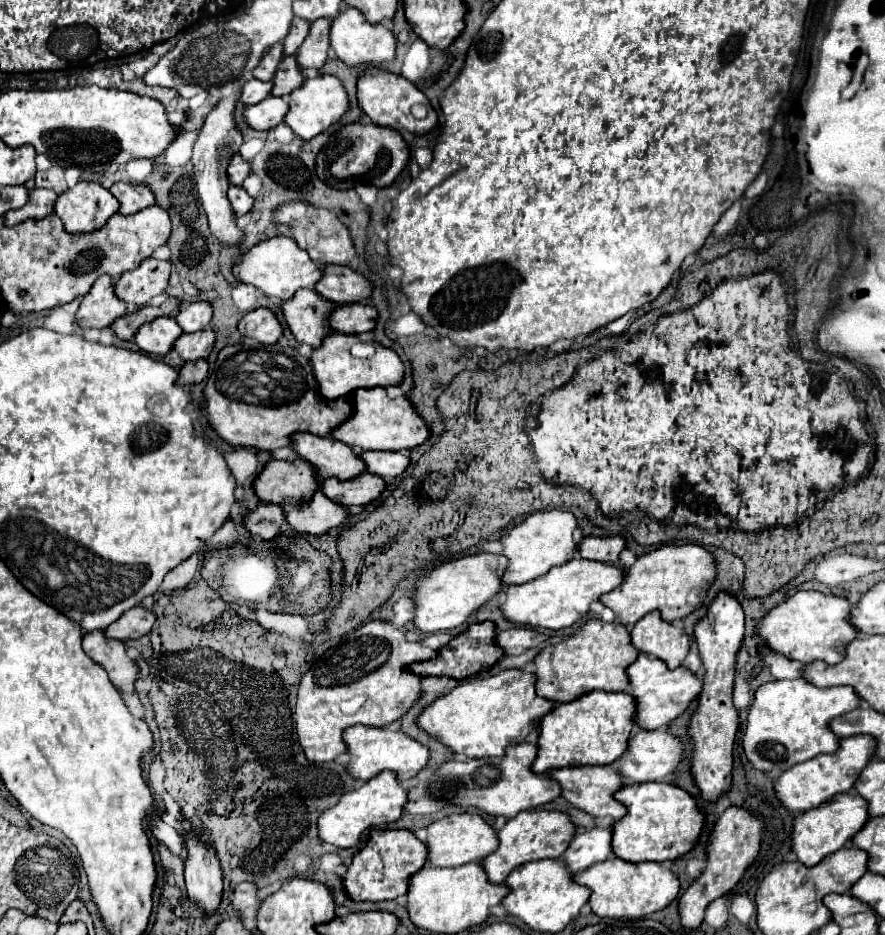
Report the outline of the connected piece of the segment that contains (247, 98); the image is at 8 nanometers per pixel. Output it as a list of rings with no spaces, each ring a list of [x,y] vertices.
[[[250,80],[244,84],[242,88],[242,102],[246,106],[252,106],[252,104],[258,104],[262,102],[264,98],[270,96],[270,88],[272,88],[272,82],[262,82],[262,80]]]

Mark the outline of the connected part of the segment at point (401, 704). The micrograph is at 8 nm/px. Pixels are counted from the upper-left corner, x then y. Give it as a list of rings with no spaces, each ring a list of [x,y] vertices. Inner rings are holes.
[[[370,620],[368,624],[352,630],[340,644],[328,648],[320,658],[314,660],[310,670],[304,674],[298,690],[296,732],[306,758],[316,764],[334,762],[336,758],[346,754],[342,732],[348,726],[388,726],[394,720],[400,720],[408,712],[408,708],[414,706],[414,700],[422,696],[422,676],[410,672],[410,664],[430,660],[434,656],[438,656],[438,650],[426,648],[420,642],[406,640],[406,632],[386,620]]]

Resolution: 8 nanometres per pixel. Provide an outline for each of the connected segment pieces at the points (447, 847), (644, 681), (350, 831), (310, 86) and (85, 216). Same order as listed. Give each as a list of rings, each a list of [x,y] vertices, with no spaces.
[[[472,812],[450,814],[428,826],[426,846],[428,846],[428,862],[432,866],[454,868],[466,862],[482,862],[488,854],[492,854],[498,848],[498,834],[480,814]]]
[[[640,654],[634,664],[628,666],[628,676],[630,676],[630,694],[634,694],[638,702],[638,714],[636,714],[636,724],[646,730],[656,730],[666,724],[670,724],[674,718],[678,718],[692,700],[698,698],[698,692],[702,692],[704,680],[698,678],[694,672],[690,672],[686,666],[678,666],[670,670],[666,662],[662,662],[656,656],[646,656]]]
[[[380,772],[376,778],[368,780],[360,788],[344,794],[334,808],[326,810],[318,818],[318,836],[322,842],[334,844],[338,848],[358,846],[364,832],[396,822],[404,814],[406,802],[408,802],[408,790],[398,784],[394,772]]]
[[[324,74],[314,80],[306,80],[298,90],[294,90],[290,94],[290,112],[286,114],[284,122],[302,140],[312,140],[320,132],[328,130],[332,124],[340,122],[348,110],[350,110],[350,100],[348,100],[346,88],[342,86],[342,82],[336,76]]]
[[[78,182],[58,196],[54,212],[62,220],[66,232],[88,234],[104,228],[118,208],[118,200],[104,186],[96,182]]]

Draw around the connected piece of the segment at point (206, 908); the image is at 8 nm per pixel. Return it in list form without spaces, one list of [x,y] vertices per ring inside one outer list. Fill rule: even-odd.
[[[196,838],[188,840],[186,848],[188,858],[184,878],[190,902],[206,916],[212,916],[222,900],[222,870],[218,858]]]

